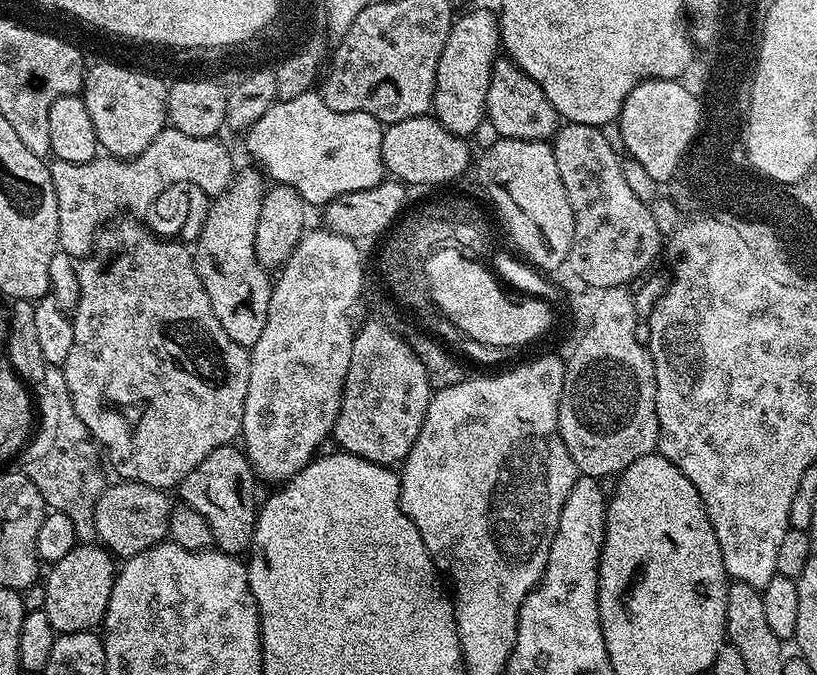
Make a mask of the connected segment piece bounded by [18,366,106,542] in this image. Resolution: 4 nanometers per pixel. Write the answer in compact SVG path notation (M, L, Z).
M48 366L40 384L34 388L34 408L38 413L38 423L34 428L34 435L25 444L22 455L19 457L19 467L25 476L38 486L38 494L42 494L45 505L51 511L65 512L74 522L76 539L80 542L92 542L96 540L96 527L94 526L94 506L98 498L104 492L106 479L100 469L102 464L102 452L95 440L92 439L90 430L78 418L78 410L74 410L74 402L70 398L70 386L66 386L66 378L63 371L56 366Z

